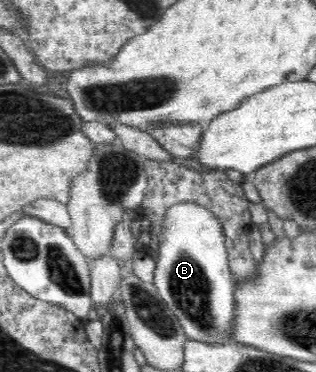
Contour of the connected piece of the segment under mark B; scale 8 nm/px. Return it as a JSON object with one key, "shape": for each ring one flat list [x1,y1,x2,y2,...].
{"shape":[[193,201,172,205,164,217,155,262,153,284,165,304,175,313,187,338,207,344,225,344,227,336,231,336,231,320,235,320,235,279,228,265,221,221,206,207]]}

